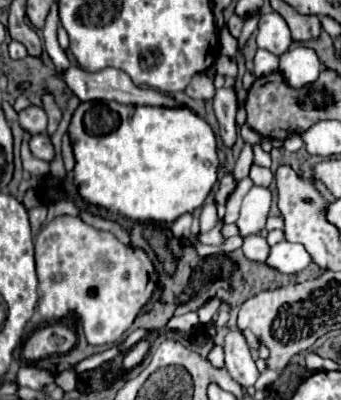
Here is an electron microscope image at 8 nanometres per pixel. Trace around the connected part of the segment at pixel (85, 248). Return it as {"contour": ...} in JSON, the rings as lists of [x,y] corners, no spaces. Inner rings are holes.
{"contour":[[[57,216],[45,228],[41,228],[41,232],[35,236],[35,262],[41,292],[37,306],[39,316],[47,322],[53,318],[59,320],[65,316],[75,316],[91,346],[117,344],[157,288],[155,266],[143,250],[127,246],[119,242],[111,232],[97,230],[75,216]]]}

